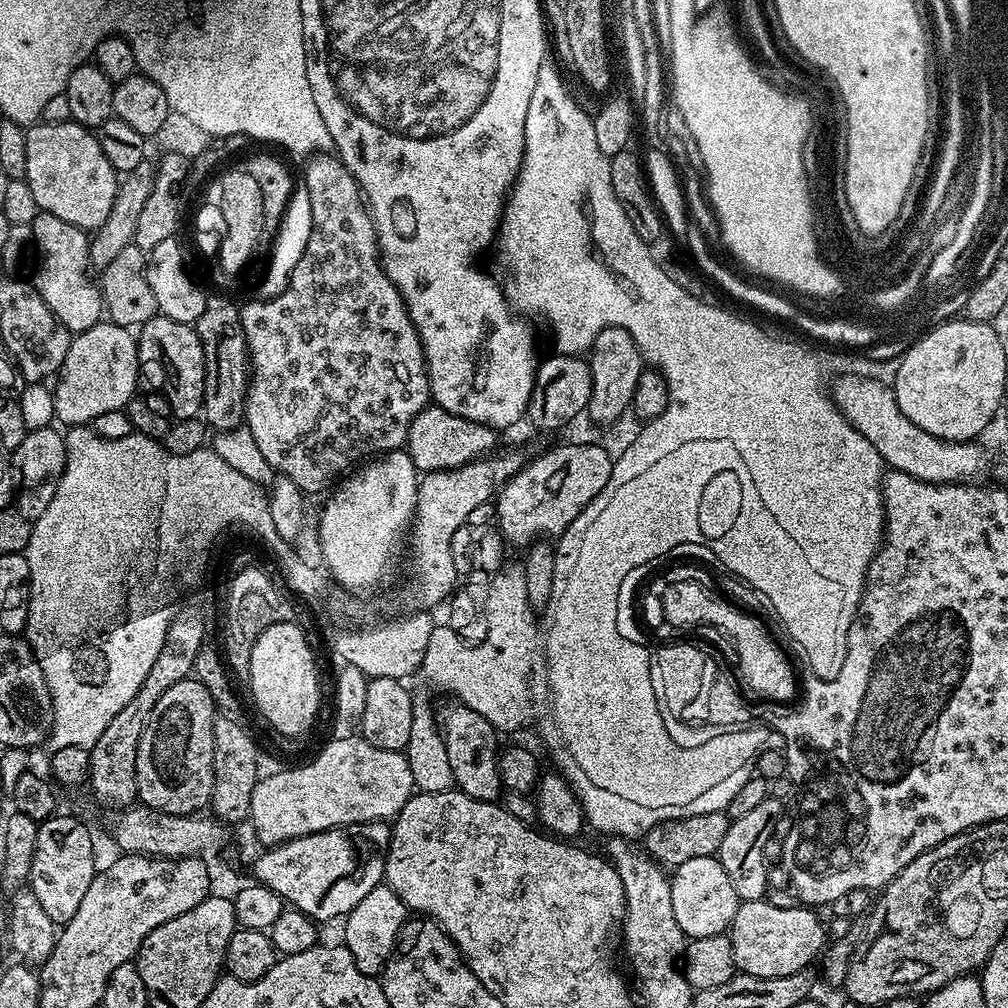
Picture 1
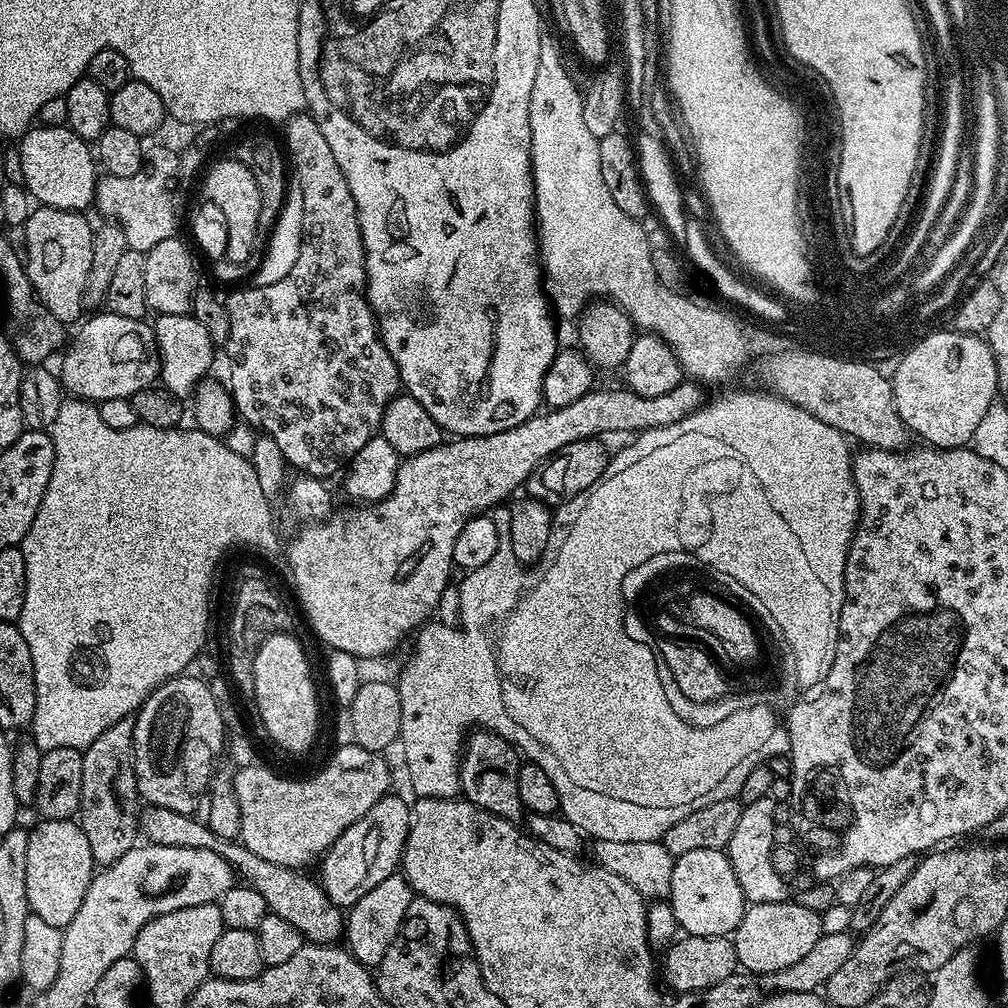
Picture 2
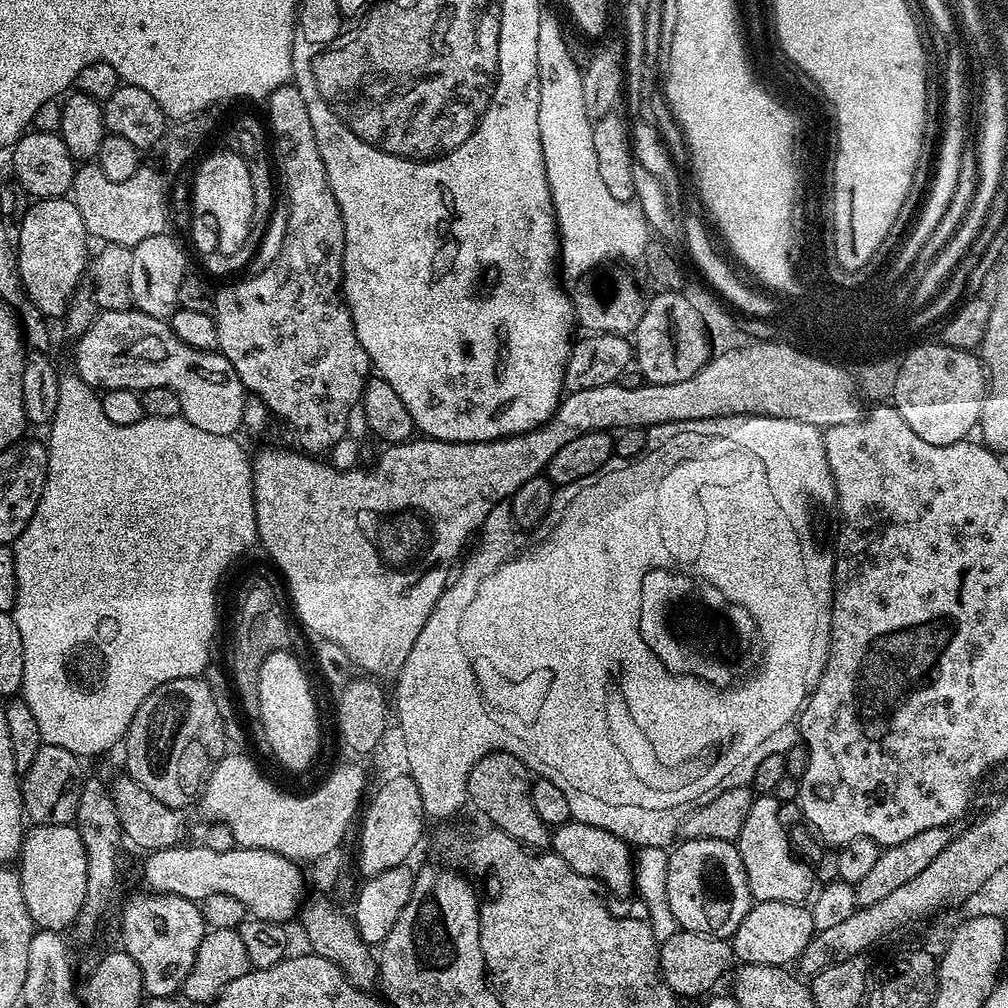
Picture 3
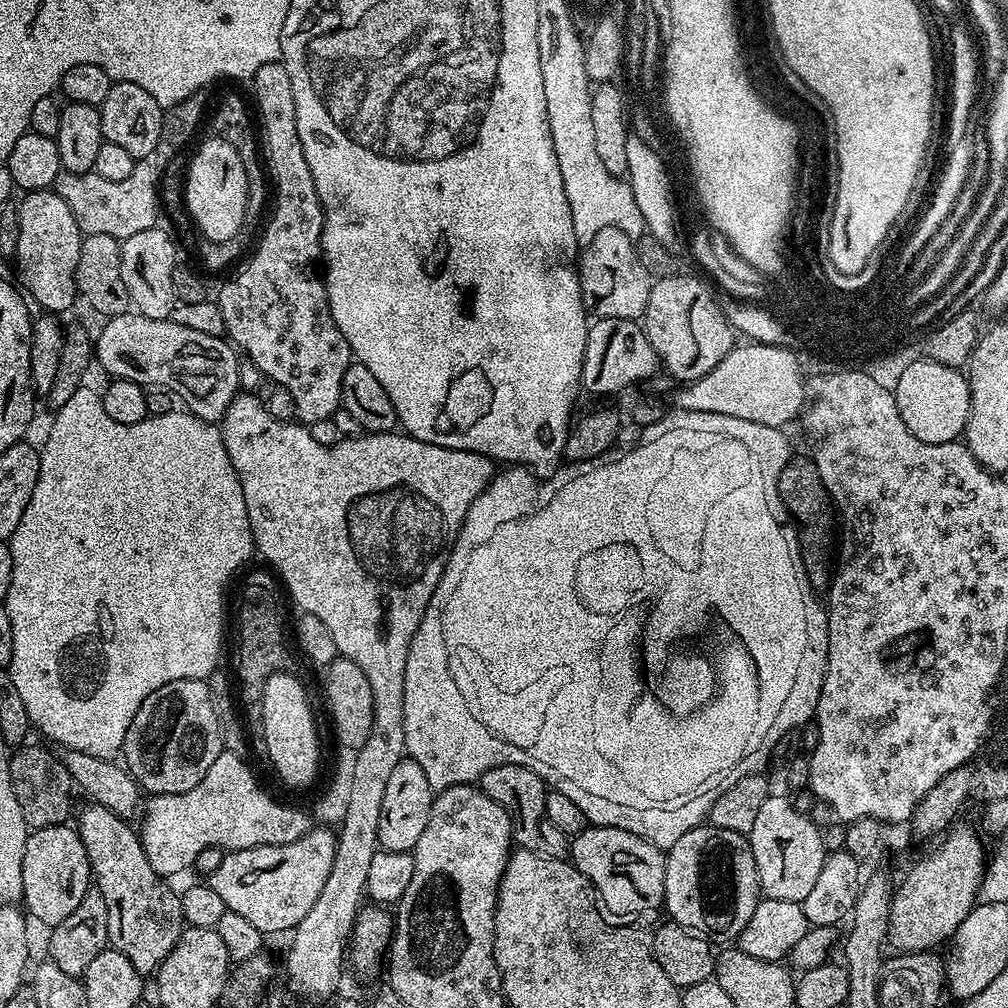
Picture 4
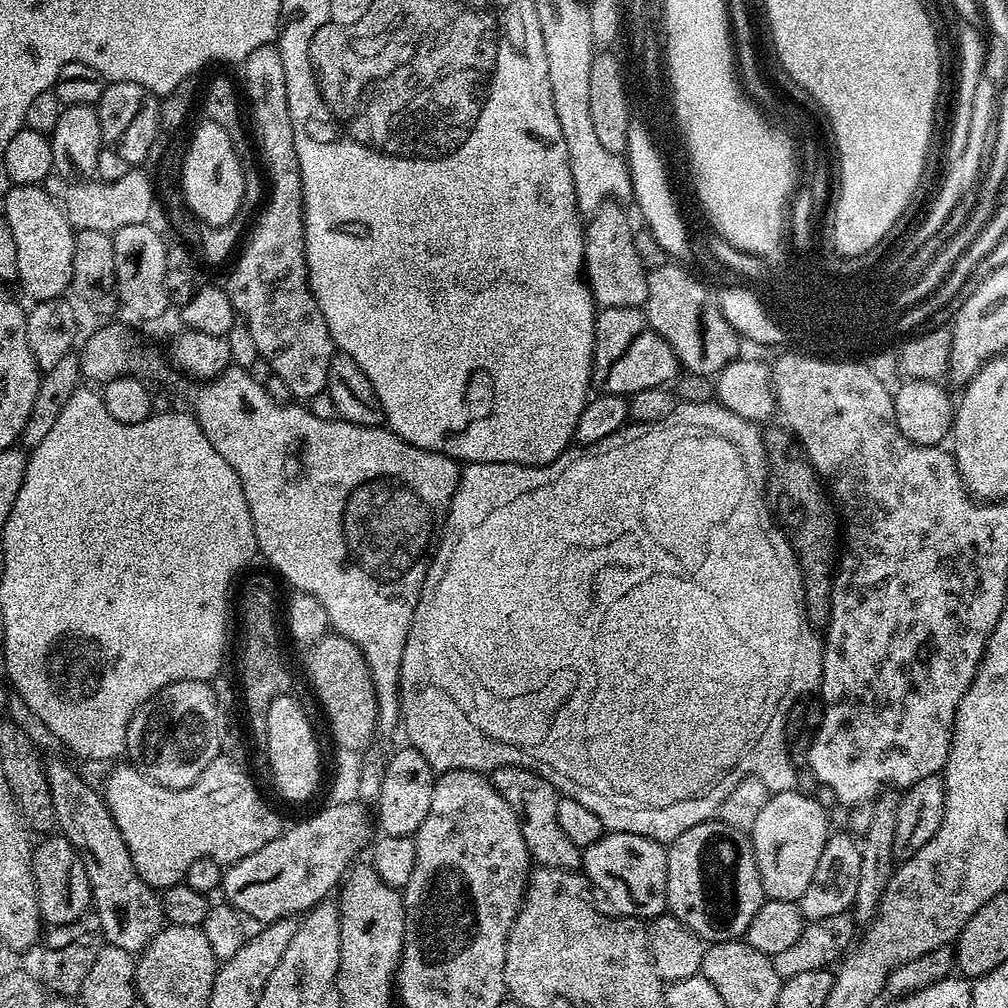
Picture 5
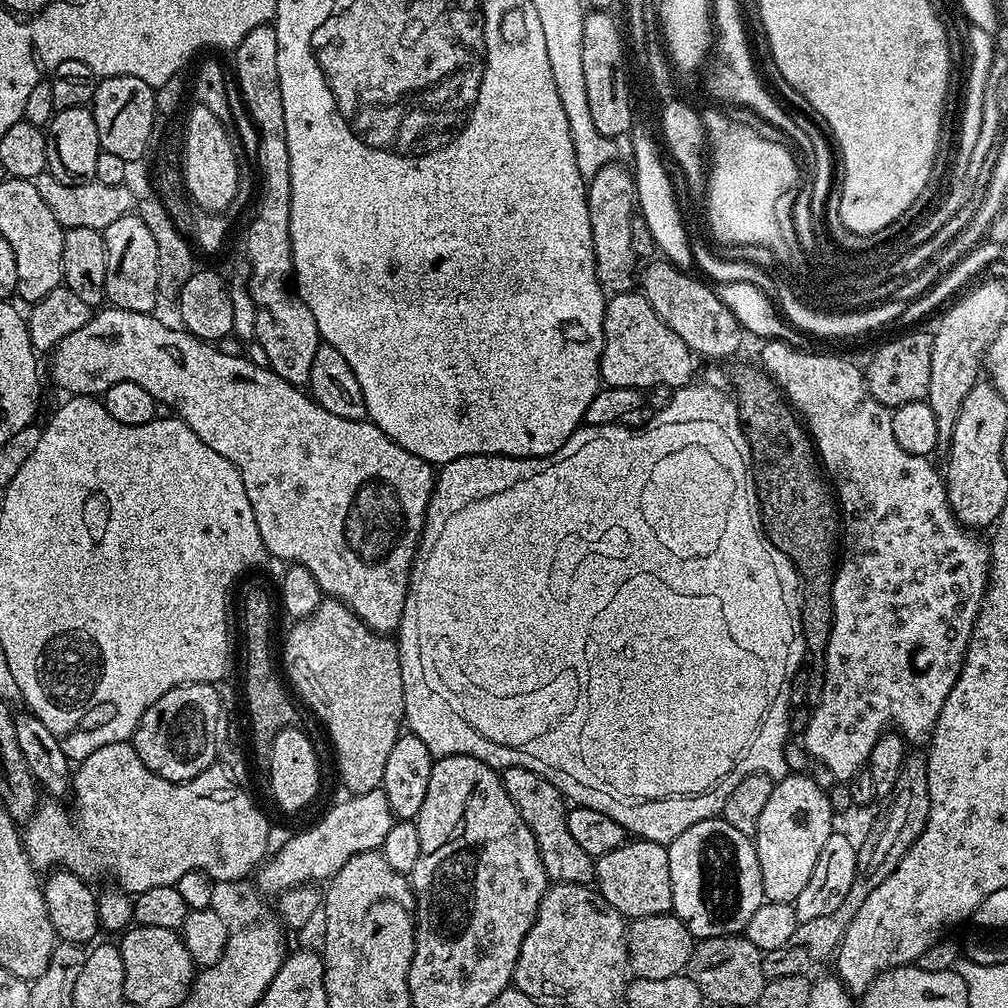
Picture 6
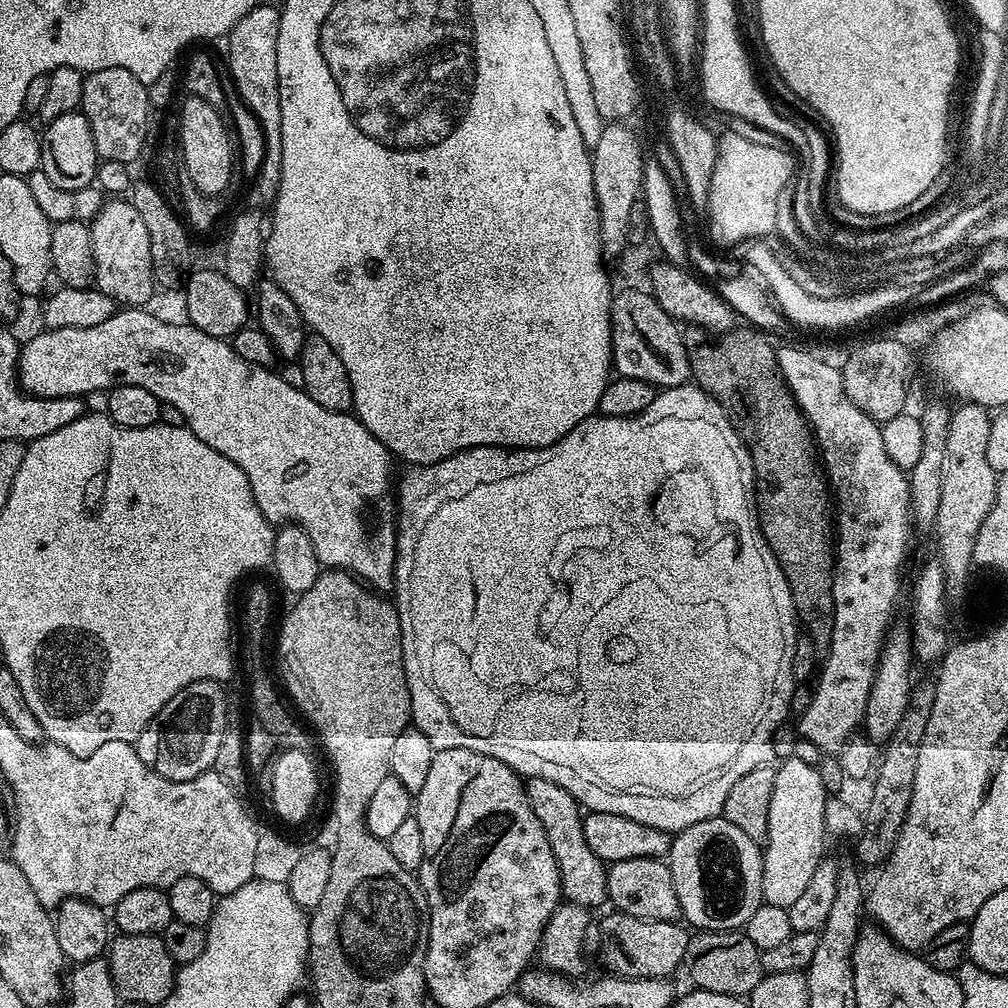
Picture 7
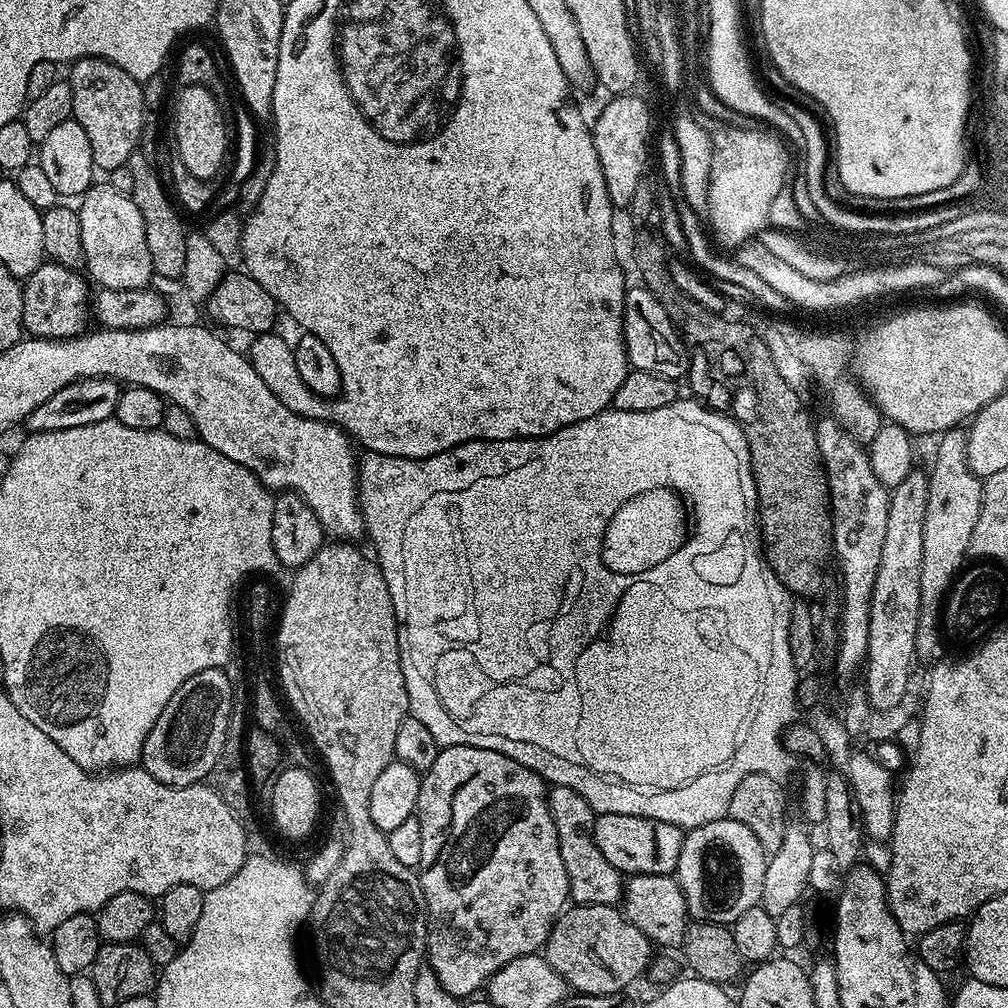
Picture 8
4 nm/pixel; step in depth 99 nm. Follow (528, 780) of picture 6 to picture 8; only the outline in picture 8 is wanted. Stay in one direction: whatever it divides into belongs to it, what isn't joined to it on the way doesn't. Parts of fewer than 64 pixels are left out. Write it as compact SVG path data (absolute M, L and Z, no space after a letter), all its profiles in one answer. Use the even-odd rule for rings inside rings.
M557 784L548 788L550 818L554 818L554 830L558 830L558 850L562 850L562 866L566 866L568 894L573 905L616 906L624 899L625 877L606 858L594 842L591 832L598 813L570 786Z

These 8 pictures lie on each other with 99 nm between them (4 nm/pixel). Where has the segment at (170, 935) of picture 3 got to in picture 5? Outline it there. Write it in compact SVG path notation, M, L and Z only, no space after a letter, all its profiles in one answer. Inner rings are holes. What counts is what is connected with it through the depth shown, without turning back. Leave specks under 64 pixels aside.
M52 758L44 764L44 777L50 786L50 799L54 801L55 827L59 835L76 847L92 887L94 915L100 920L100 929L108 944L139 954L165 927L164 906L157 889L148 885L138 874L130 858L124 836L118 830L103 795L96 792L68 764Z

